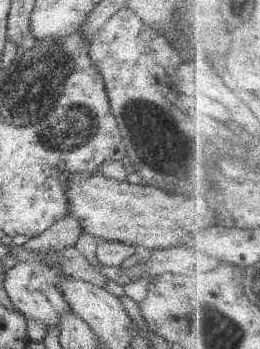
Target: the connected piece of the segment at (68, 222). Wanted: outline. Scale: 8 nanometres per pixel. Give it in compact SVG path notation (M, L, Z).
M67 215L46 229L41 235L29 238L25 244L19 245L19 247L28 250L43 250L44 252L75 247L82 232L76 218Z

